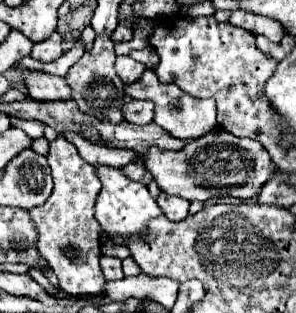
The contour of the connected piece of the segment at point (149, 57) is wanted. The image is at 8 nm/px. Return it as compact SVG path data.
M145 46L143 50L133 50L131 56L133 56L137 62L143 62L147 68L151 68L151 66L155 66L155 64L159 62L157 52L155 52L151 46Z

